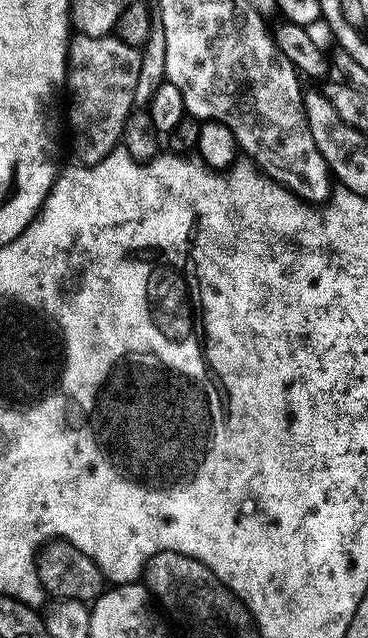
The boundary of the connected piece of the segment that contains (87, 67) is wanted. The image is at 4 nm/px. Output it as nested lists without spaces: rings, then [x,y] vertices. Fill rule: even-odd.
[[[75,34],[70,37],[67,46],[67,78],[65,81],[66,91],[71,91],[71,105],[67,108],[67,120],[71,123],[71,136],[75,139],[75,156],[80,165],[86,166],[88,164],[96,164],[101,162],[109,153],[116,151],[120,147],[123,138],[123,127],[127,125],[127,117],[131,115],[134,104],[134,90],[137,87],[138,75],[141,71],[142,51],[133,46],[129,46],[125,42],[121,42],[116,36],[84,36],[82,34]]]

